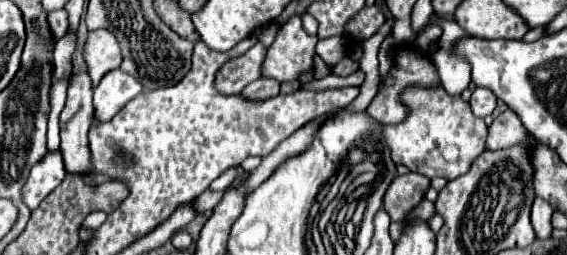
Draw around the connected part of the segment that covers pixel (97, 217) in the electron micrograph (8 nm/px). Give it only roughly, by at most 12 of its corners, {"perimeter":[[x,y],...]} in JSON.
{"perimeter":[[103,211],[90,213],[81,224],[98,229],[107,219]]}

